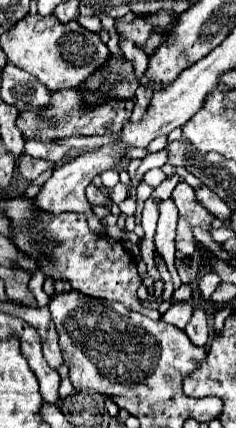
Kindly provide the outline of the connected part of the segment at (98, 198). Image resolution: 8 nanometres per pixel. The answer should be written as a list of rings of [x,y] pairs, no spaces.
[[[89,186],[87,188],[87,200],[91,202],[91,206],[109,206],[111,204],[111,198],[107,194],[103,194],[97,186]]]

